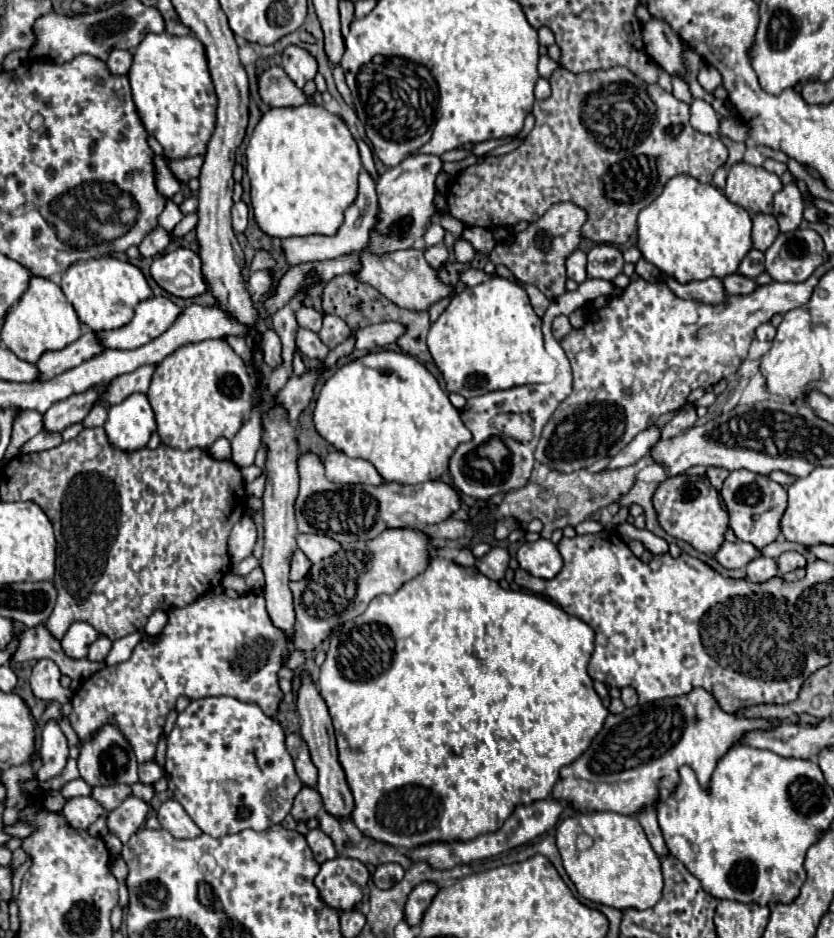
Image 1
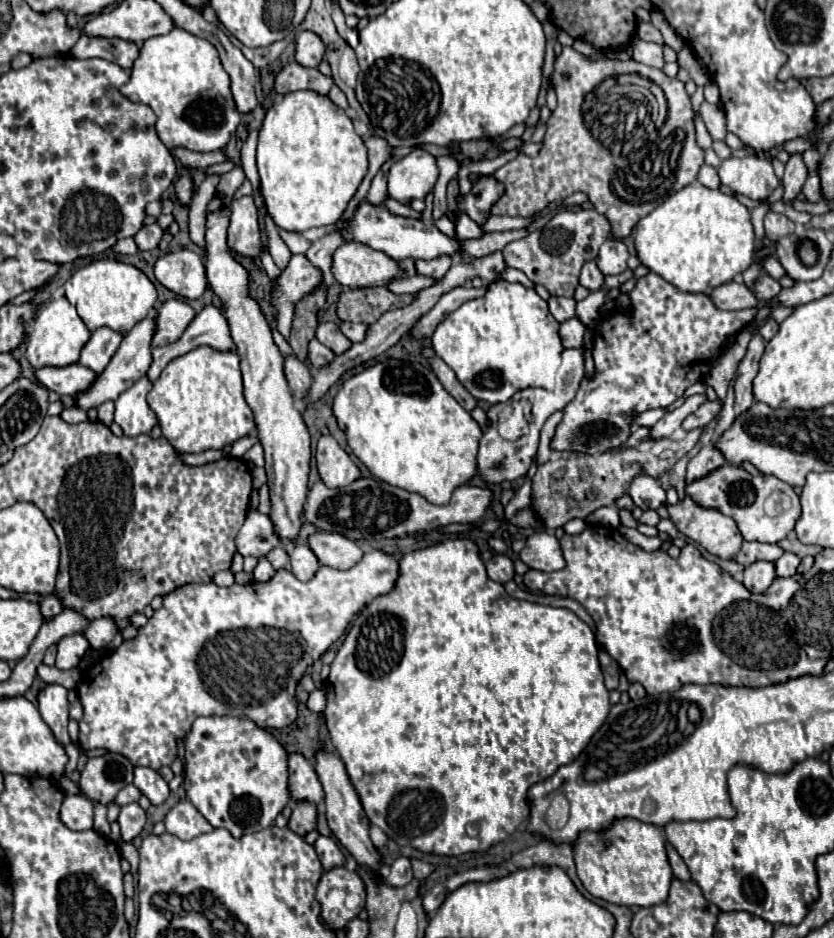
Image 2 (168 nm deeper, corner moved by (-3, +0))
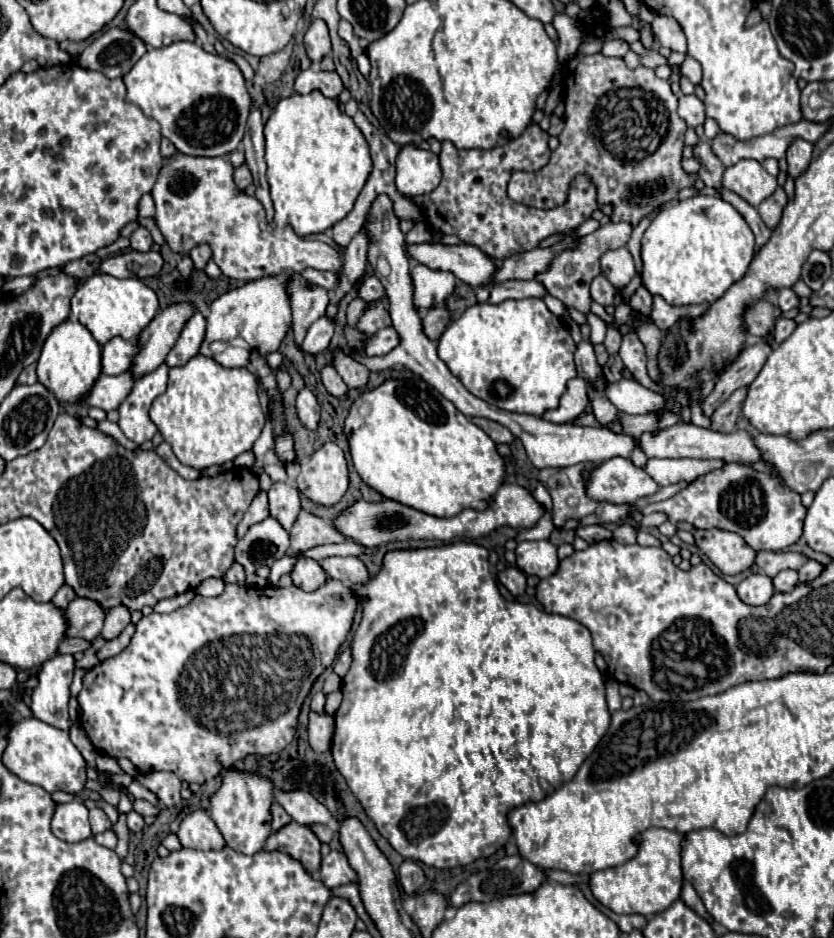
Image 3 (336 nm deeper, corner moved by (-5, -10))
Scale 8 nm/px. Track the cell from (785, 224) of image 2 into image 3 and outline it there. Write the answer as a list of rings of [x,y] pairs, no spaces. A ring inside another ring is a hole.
[[[777,188],[767,200],[763,200],[757,208],[759,216],[763,218],[763,222],[773,230],[777,228],[777,224],[781,222],[781,216],[783,216],[783,208],[787,204],[787,196],[783,192],[783,188]]]

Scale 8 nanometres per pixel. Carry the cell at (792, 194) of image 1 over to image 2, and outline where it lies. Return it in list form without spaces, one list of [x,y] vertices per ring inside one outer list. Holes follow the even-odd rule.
[[[799,152],[791,154],[789,162],[785,164],[785,176],[783,176],[785,194],[783,194],[783,202],[789,202],[789,200],[797,198],[797,194],[801,192],[807,176],[809,176],[809,170],[807,170],[801,154]]]

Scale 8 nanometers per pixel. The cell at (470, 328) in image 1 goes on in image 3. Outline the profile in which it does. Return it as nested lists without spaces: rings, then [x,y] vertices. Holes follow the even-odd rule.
[[[505,300],[501,304],[475,304],[463,312],[439,338],[439,358],[449,366],[453,376],[477,398],[519,414],[541,416],[549,408],[559,406],[559,398],[565,392],[567,380],[577,376],[573,352],[575,342],[561,318],[553,316],[543,300]]]

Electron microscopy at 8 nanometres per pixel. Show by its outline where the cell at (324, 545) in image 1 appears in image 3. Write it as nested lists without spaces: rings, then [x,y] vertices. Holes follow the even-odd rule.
[[[331,556],[321,560],[323,570],[329,574],[329,578],[341,580],[347,586],[357,586],[367,582],[367,568],[365,564],[355,556]]]

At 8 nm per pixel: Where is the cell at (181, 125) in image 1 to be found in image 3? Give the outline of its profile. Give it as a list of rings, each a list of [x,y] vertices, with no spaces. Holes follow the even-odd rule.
[[[173,42],[165,48],[153,48],[123,76],[127,86],[127,102],[139,106],[147,118],[161,124],[161,134],[187,156],[225,156],[237,150],[245,134],[245,122],[251,108],[251,96],[245,86],[245,78],[235,62],[209,54],[197,42]]]

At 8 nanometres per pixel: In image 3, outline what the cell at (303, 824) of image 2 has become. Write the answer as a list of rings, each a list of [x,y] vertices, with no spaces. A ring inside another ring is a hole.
[[[291,822],[283,826],[277,834],[271,834],[265,844],[265,850],[279,850],[293,856],[309,872],[315,872],[319,868],[319,862],[321,862],[319,848],[321,848],[321,842],[313,834],[313,830],[297,822]]]

